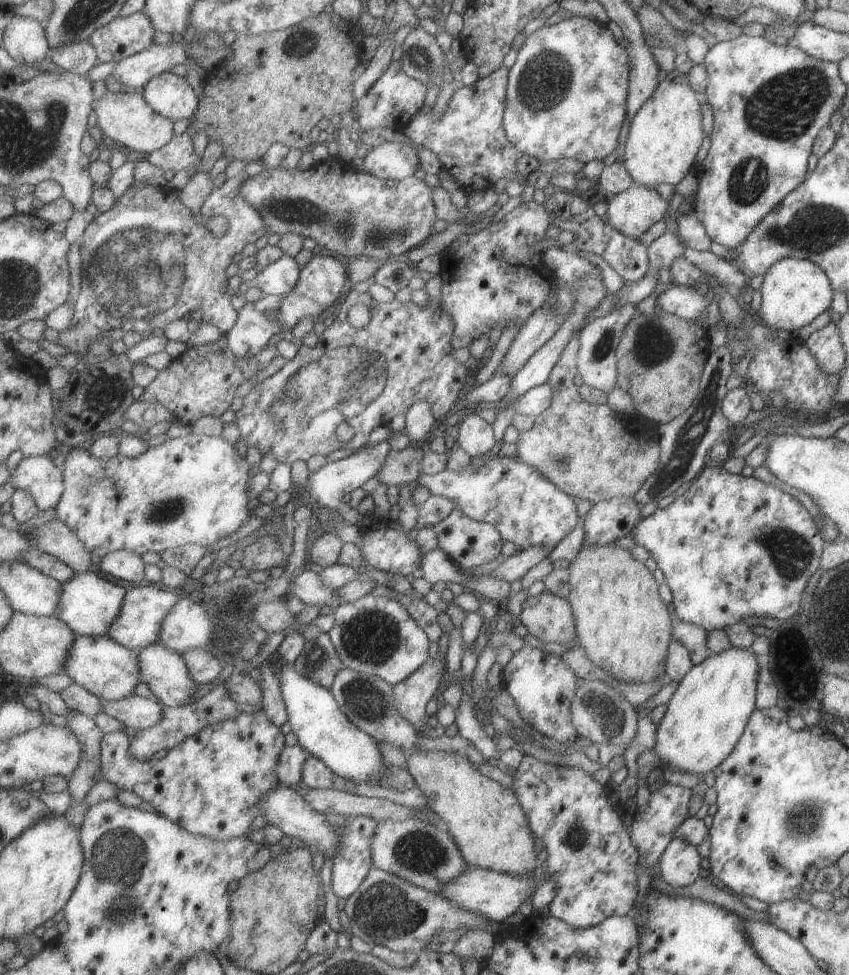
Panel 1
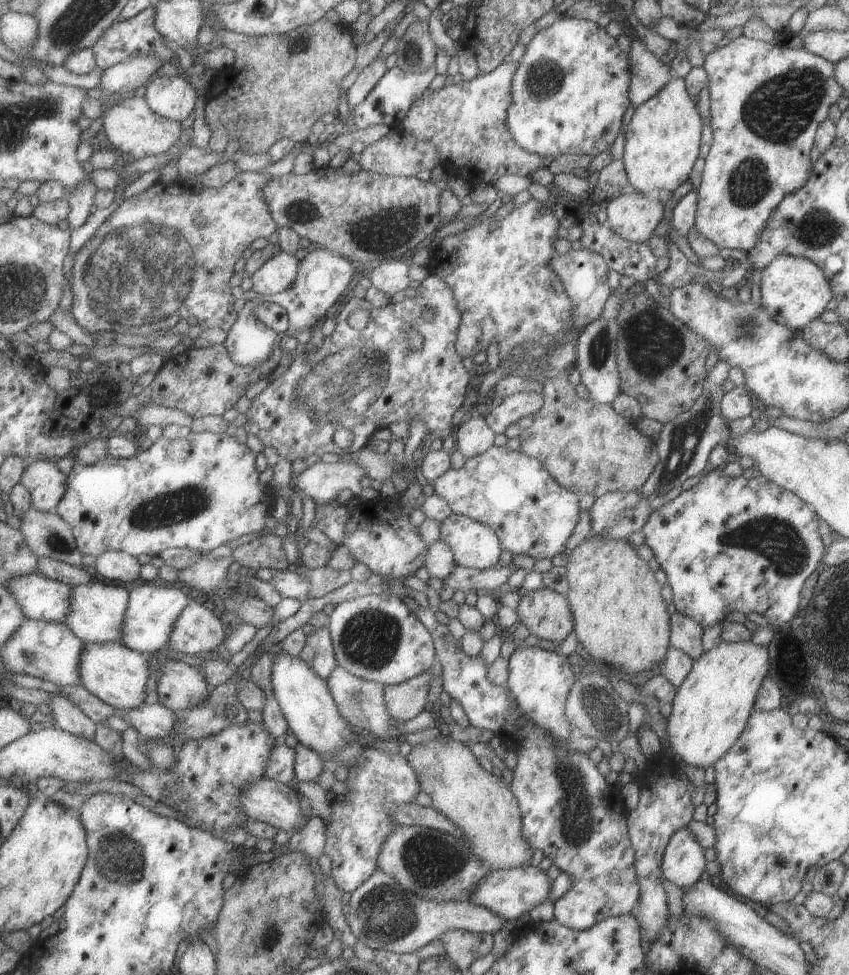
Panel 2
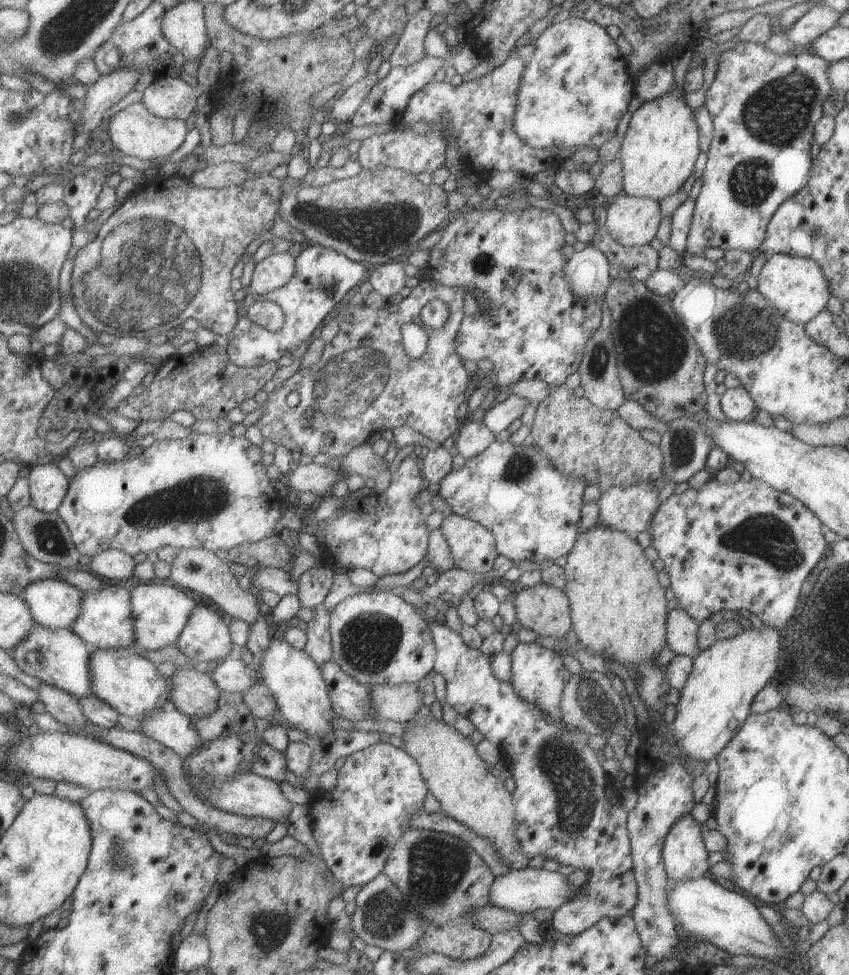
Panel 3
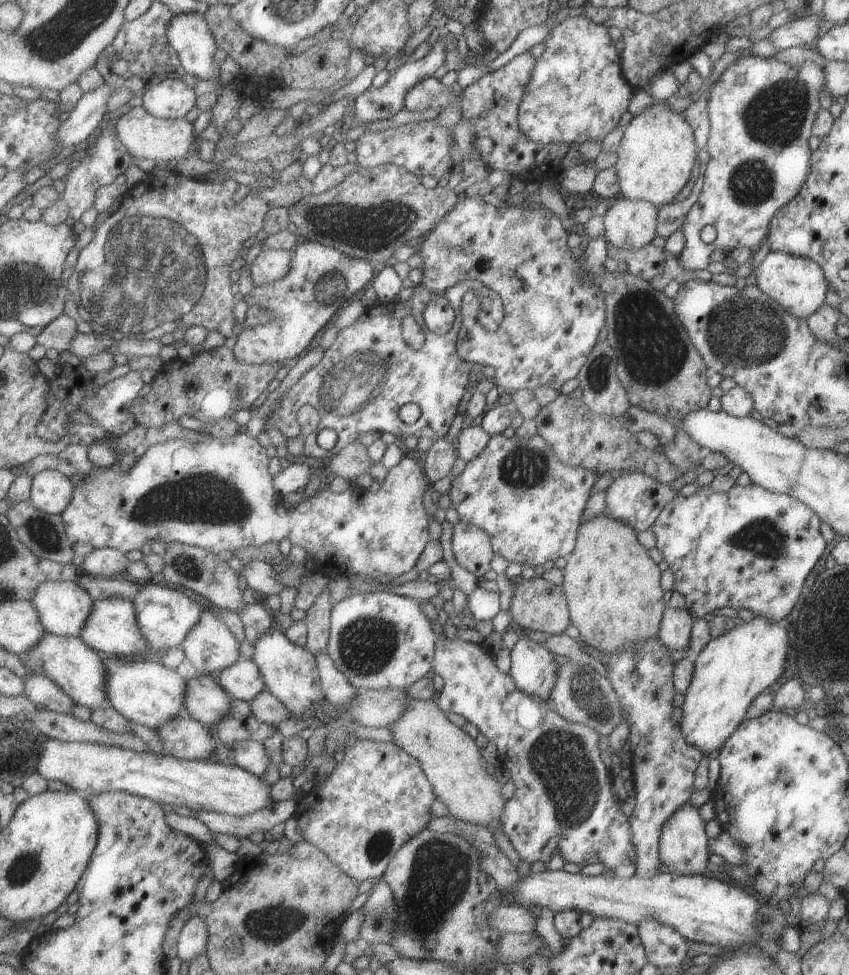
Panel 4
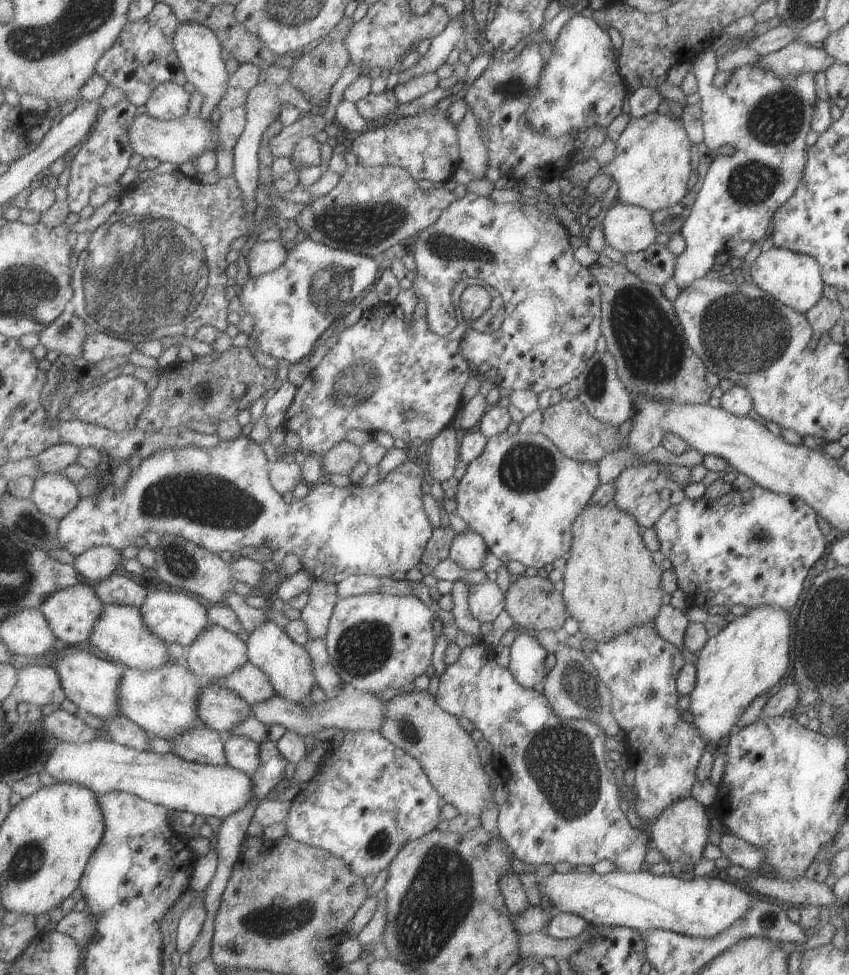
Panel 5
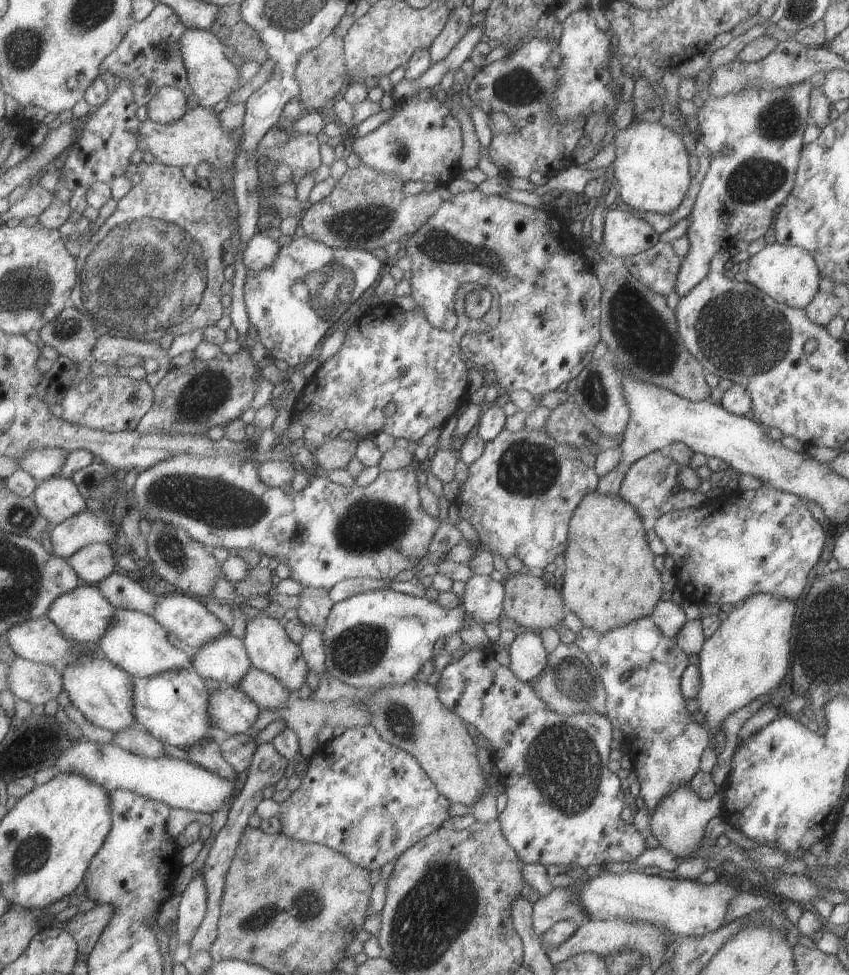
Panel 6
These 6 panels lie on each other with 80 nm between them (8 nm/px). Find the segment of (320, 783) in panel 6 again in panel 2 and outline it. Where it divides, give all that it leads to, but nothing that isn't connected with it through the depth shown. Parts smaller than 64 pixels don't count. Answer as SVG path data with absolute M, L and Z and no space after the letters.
M366 748L364 754L360 757L360 762L355 767L349 768L347 776L347 785L350 792L345 794L346 802L333 802L333 814L331 823L326 830L325 854L332 861L331 876L338 884L341 892L355 892L364 882L367 882L373 873L378 869L378 856L385 839L396 831L399 826L391 820L391 811L395 805L411 803L411 800L422 791L420 780L416 770L408 761L407 757L401 754L394 755L393 752Z

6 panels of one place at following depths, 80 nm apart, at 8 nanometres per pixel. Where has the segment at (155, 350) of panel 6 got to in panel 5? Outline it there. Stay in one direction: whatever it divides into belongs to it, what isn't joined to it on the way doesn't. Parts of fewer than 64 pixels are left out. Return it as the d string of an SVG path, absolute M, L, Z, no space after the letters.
M91 331L87 335L83 346L82 356L89 362L97 364L105 358L131 354L133 350L136 350L137 343L121 337L114 337L109 333Z

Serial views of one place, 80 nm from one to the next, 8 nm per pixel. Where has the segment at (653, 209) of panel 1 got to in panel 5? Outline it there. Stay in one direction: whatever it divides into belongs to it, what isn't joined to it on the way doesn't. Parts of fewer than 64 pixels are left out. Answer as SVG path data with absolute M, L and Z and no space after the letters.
M621 200L613 201L606 210L601 227L606 246L623 253L645 250L657 233L651 212Z

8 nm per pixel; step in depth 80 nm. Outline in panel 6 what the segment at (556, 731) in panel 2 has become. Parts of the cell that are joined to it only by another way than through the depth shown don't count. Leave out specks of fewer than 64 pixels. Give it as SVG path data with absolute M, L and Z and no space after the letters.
M526 630L517 633L510 645L509 654L511 656L509 667L526 683L532 678L536 679L547 664L548 654L537 631Z

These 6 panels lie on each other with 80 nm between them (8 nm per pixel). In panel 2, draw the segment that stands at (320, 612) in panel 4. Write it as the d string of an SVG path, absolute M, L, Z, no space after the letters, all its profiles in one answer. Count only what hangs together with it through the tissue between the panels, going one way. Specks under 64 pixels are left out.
M316 627L308 636L300 657L325 680L333 674L339 661L329 627Z

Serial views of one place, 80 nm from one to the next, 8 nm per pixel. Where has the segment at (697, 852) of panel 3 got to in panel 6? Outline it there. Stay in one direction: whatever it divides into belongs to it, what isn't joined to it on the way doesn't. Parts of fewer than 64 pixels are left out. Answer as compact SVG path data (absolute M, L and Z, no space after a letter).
M687 787L671 791L657 803L649 820L649 832L658 840L658 845L665 848L679 860L689 856L701 846L705 824L714 816L719 816L723 793L715 792L708 798L698 797Z

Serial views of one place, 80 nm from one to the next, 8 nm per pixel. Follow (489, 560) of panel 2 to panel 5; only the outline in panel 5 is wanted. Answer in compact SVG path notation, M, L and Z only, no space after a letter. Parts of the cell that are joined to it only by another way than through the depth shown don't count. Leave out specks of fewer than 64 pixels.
M462 527L449 550L449 557L467 571L478 571L484 568L489 545L479 531Z

